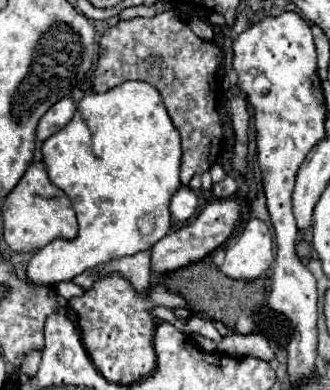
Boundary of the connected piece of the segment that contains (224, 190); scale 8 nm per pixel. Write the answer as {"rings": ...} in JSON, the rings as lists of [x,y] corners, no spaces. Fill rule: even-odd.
{"rings":[[[226,176],[222,182],[214,184],[212,186],[212,194],[216,198],[230,198],[230,196],[234,196],[236,194],[236,182],[234,182],[234,178]]]}

